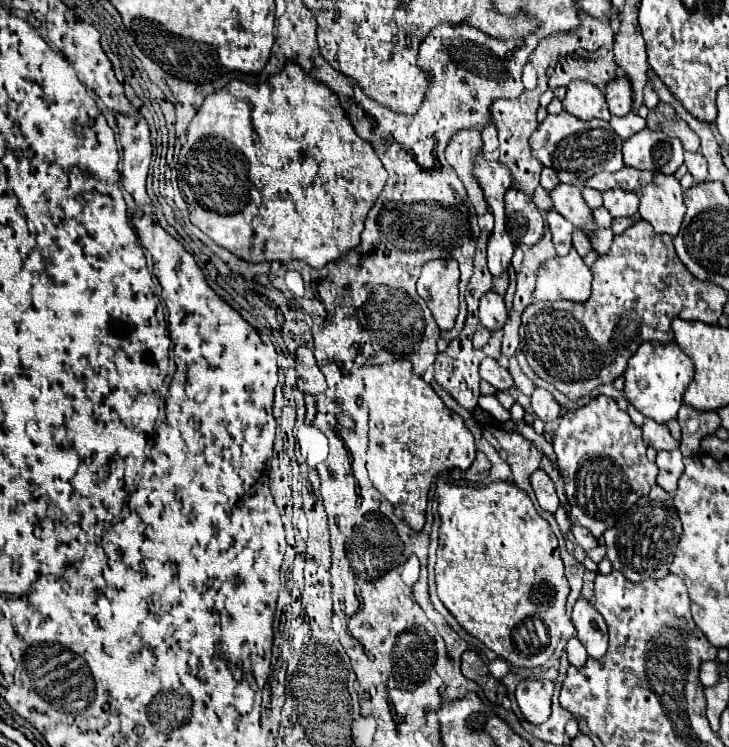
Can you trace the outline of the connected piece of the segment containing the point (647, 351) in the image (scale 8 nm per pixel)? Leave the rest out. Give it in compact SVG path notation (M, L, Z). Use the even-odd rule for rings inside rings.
M643 342L639 350L631 356L629 366L625 370L625 398L645 416L659 424L665 424L677 418L679 406L683 404L683 392L687 390L693 378L693 362L683 354L683 350L675 344L659 344L659 342Z

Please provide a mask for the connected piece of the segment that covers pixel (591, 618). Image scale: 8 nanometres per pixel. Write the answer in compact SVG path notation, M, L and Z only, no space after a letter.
M579 598L571 618L577 628L577 638L587 648L587 654L591 658L601 658L607 650L607 624L603 622L603 616L585 598Z

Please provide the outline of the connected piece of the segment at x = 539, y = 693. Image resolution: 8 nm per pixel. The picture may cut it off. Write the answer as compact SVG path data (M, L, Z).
M523 680L517 686L517 702L527 722L543 724L551 714L553 682L549 680Z

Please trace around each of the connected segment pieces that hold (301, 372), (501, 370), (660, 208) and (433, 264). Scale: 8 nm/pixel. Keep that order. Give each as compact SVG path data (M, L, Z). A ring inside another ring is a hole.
M299 348L295 356L297 386L303 394L321 394L327 390L325 376L317 366L313 352L309 348Z
M485 358L481 362L481 370L479 370L481 378L487 380L493 388L497 390L509 390L513 386L513 378L509 374L509 370L505 366L501 366L497 360L493 358Z
M655 174L653 182L641 188L639 214L647 220L655 232L675 236L685 216L683 190L673 176Z
M429 260L421 268L421 276L417 280L417 292L427 302L429 310L433 312L437 324L441 330L451 330L455 324L455 318L459 314L459 268L455 260Z

